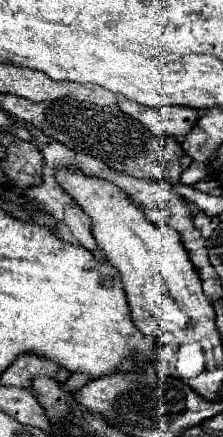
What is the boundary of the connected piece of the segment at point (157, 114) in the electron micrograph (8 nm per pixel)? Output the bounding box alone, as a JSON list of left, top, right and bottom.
[118,99,200,139]

